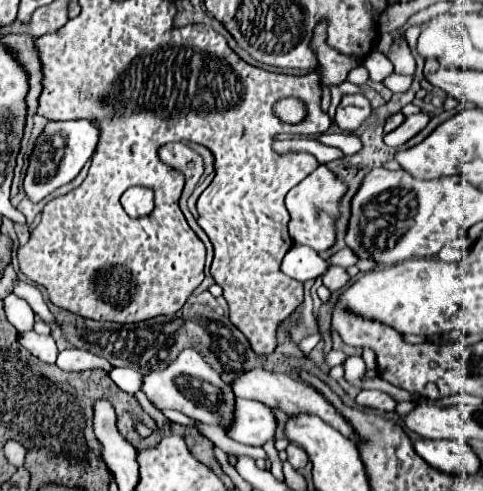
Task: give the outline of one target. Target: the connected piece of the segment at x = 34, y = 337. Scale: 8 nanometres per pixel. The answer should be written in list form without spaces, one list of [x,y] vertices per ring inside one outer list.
[[[26,332],[20,334],[20,344],[24,348],[28,348],[36,358],[54,364],[58,355],[58,348],[56,342],[51,335],[36,334],[36,332]]]

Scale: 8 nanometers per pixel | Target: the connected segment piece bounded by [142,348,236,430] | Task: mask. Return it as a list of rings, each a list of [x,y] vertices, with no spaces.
[[[192,348],[182,350],[166,370],[146,374],[142,390],[158,410],[178,410],[184,416],[210,426],[220,426],[222,430],[230,430],[230,426],[234,424],[236,396],[232,392],[232,386],[224,382],[222,376],[218,376],[218,372],[214,372]]]

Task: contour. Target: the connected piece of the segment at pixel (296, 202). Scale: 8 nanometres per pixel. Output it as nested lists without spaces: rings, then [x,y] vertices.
[[[318,166],[310,176],[296,184],[286,194],[286,208],[290,212],[290,236],[298,244],[306,244],[316,252],[322,252],[334,244],[334,218],[338,214],[338,200],[346,192],[346,186],[326,168]]]

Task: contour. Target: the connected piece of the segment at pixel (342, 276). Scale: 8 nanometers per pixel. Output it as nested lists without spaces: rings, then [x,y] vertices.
[[[328,268],[322,274],[322,282],[324,282],[324,286],[328,286],[328,290],[340,290],[348,280],[350,278],[344,268]]]

